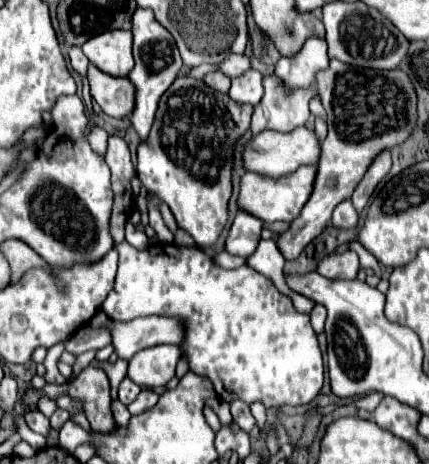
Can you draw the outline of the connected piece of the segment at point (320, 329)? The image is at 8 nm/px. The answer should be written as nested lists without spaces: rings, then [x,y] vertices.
[[[316,303],[310,312],[310,322],[316,334],[324,333],[326,318],[326,308],[323,305]]]

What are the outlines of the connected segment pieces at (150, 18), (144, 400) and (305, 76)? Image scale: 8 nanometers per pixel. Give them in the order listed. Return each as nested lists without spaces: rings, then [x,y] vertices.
[[[137,8],[133,14],[133,56],[135,56],[135,66],[129,72],[129,80],[137,88],[137,100],[135,100],[135,110],[131,114],[131,122],[139,138],[147,138],[155,120],[161,94],[165,94],[165,90],[179,76],[183,64],[173,36],[155,20],[153,12],[145,8]]]
[[[141,390],[139,396],[137,396],[127,408],[129,408],[131,416],[137,416],[137,414],[141,414],[143,410],[153,408],[153,404],[155,404],[155,392],[153,392],[153,390]]]
[[[311,36],[299,54],[285,58],[281,56],[279,62],[275,64],[275,74],[281,78],[285,90],[295,90],[295,88],[305,88],[311,86],[315,80],[315,72],[323,70],[329,64],[327,56],[327,46],[323,38]]]

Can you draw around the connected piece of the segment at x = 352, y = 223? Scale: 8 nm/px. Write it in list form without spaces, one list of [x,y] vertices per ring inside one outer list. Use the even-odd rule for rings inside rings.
[[[349,200],[341,202],[341,204],[335,208],[333,220],[331,220],[331,224],[333,224],[335,228],[343,228],[343,230],[355,228],[357,222],[359,222],[359,216],[357,216],[357,212],[355,212],[355,208],[353,208],[353,204],[351,204]]]

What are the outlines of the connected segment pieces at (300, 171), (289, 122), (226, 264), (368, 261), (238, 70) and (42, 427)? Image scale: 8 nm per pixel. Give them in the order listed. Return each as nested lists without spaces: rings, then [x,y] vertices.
[[[299,166],[295,172],[283,178],[261,178],[259,174],[247,172],[241,178],[239,208],[265,222],[277,222],[277,220],[291,222],[293,218],[297,218],[297,214],[301,214],[305,202],[309,200],[309,194],[313,192],[313,178],[317,178],[317,166]]]
[[[271,74],[263,80],[265,96],[255,106],[251,120],[251,134],[259,134],[259,130],[277,130],[289,132],[297,126],[305,126],[309,118],[309,100],[317,94],[317,88],[295,90],[293,94],[285,94],[281,82]]]
[[[221,252],[221,254],[215,258],[215,262],[217,262],[219,266],[223,266],[223,268],[239,268],[239,266],[247,264],[247,258],[231,256],[229,252]]]
[[[355,240],[349,242],[349,248],[355,251],[359,256],[360,265],[362,268],[373,269],[375,275],[381,278],[380,264],[371,253],[369,253],[359,242]]]
[[[229,54],[229,58],[225,58],[225,62],[219,64],[219,68],[229,78],[235,78],[251,68],[251,58],[247,54]]]
[[[27,412],[27,414],[25,414],[25,420],[27,420],[27,426],[29,426],[33,432],[45,436],[47,446],[59,446],[59,442],[49,436],[49,432],[51,432],[49,418],[45,418],[41,412]]]

